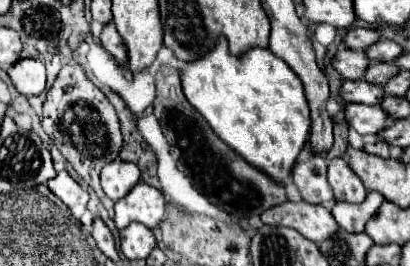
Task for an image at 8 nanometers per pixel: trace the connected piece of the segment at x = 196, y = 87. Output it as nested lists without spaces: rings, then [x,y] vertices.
[[[222,36],[212,52],[182,68],[182,88],[186,88],[188,102],[202,114],[214,134],[224,140],[234,152],[238,152],[250,166],[258,168],[274,182],[282,184],[296,164],[296,158],[310,136],[310,106],[304,94],[300,78],[278,56],[264,48],[252,48],[242,56],[232,56],[228,42]]]

